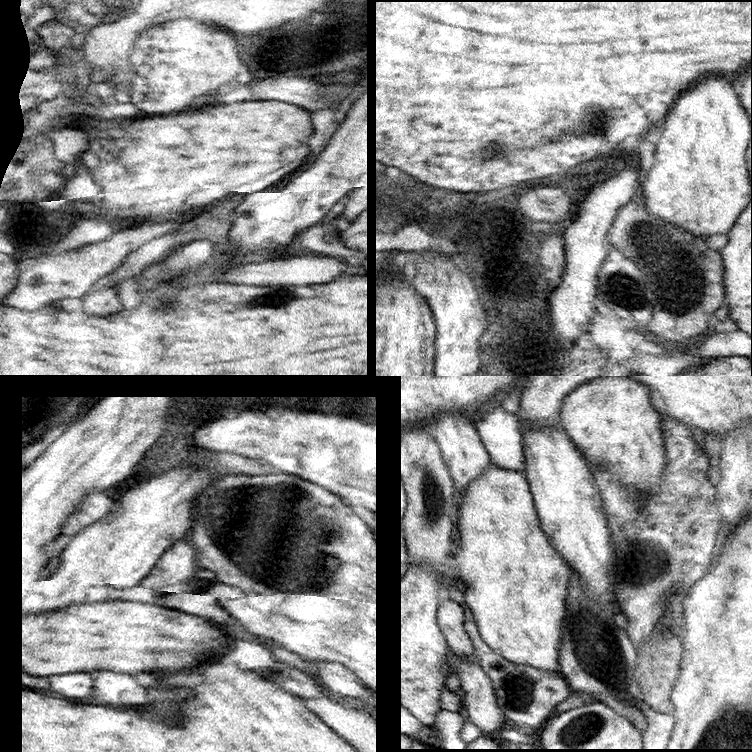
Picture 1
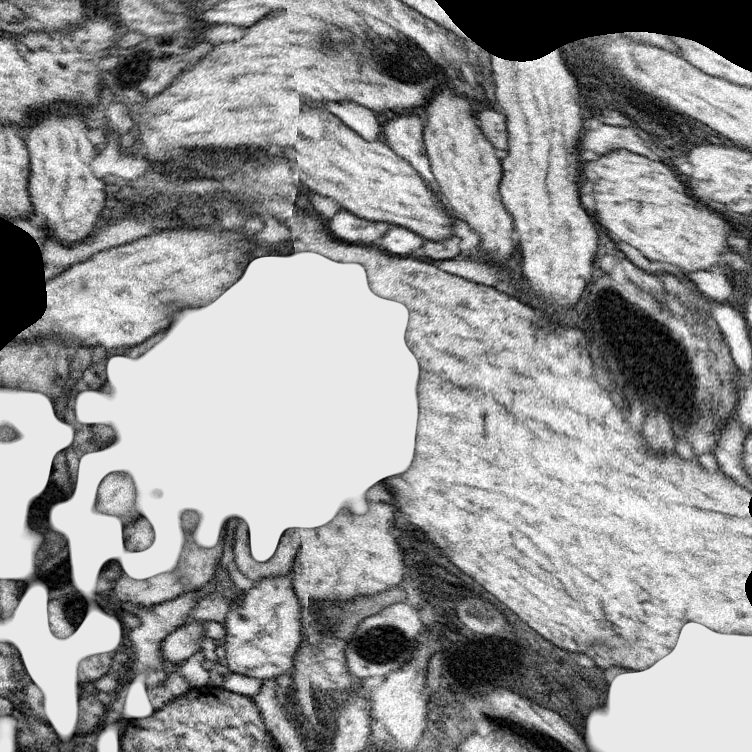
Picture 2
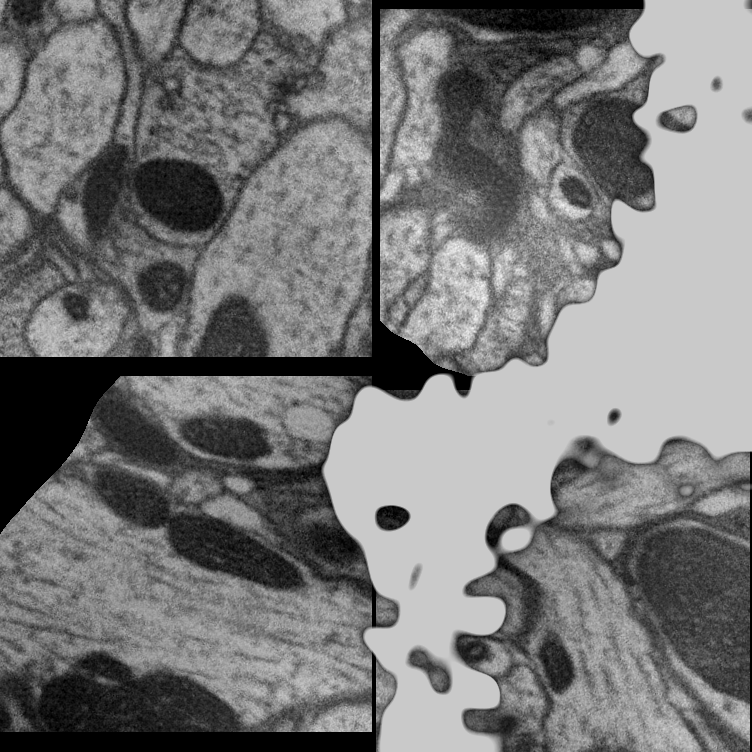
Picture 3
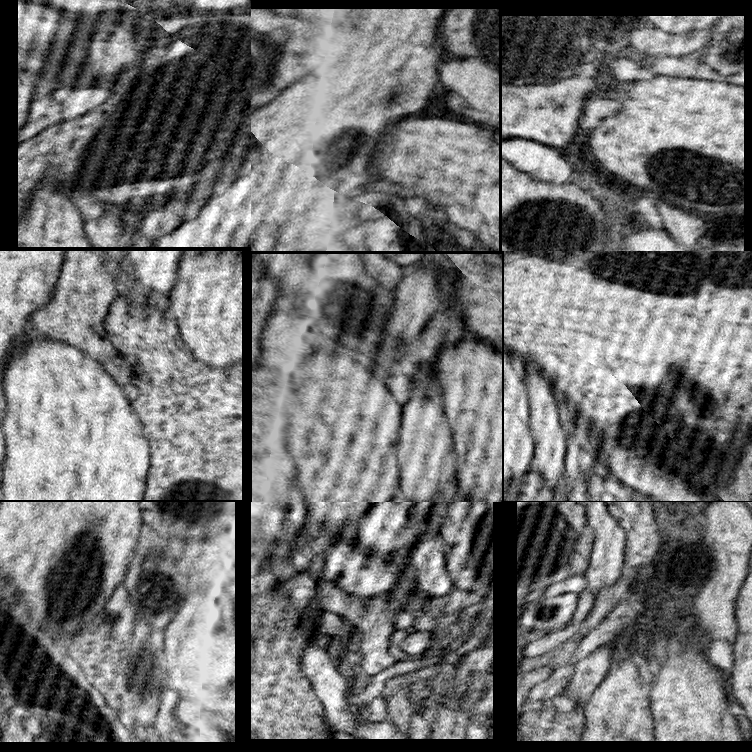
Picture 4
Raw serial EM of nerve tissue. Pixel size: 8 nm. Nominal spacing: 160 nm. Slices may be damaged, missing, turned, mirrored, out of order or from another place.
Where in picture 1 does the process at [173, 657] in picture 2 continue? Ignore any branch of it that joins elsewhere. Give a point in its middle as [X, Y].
[476, 689]

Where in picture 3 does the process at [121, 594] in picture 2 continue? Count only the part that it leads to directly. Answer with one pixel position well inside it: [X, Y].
[73, 86]

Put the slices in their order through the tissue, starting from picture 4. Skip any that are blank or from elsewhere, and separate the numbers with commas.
4, 3, 1, 2

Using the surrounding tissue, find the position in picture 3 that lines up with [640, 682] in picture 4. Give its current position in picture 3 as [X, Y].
[464, 217]

